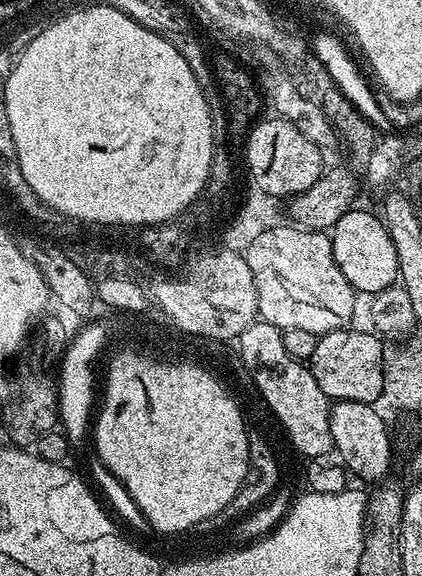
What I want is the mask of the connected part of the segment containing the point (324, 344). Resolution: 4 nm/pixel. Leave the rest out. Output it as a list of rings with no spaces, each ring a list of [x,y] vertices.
[[[356,327],[339,328],[319,337],[314,346],[310,367],[314,374],[314,382],[318,382],[322,394],[326,394],[329,401],[345,400],[373,405],[382,393],[386,344],[375,331],[363,332]]]

